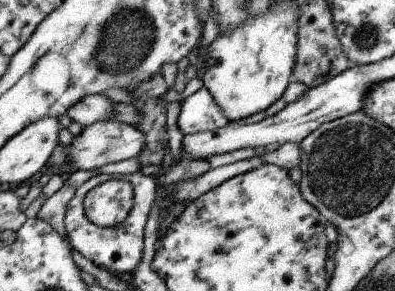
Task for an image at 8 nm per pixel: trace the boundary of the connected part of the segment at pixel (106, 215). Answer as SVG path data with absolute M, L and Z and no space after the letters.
M106 180L92 188L83 201L87 218L100 227L118 227L134 205L133 187L121 180Z

